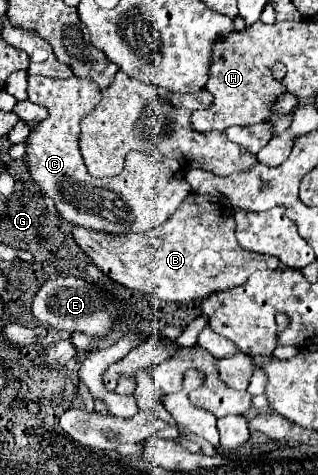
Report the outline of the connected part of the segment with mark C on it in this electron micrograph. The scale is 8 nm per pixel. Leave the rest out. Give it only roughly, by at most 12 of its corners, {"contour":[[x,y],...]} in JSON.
{"contour":[[28,76],[50,116],[28,136],[36,184],[72,224],[106,234],[166,222],[190,184],[158,152],[94,178],[80,154],[96,82]]}

